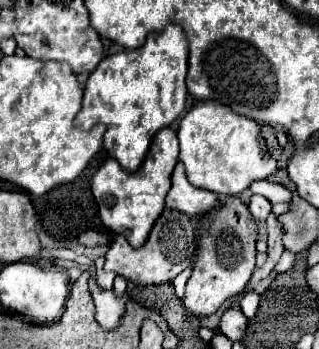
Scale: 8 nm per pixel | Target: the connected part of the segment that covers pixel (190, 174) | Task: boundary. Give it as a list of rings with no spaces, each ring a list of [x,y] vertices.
[[[197,102],[181,120],[179,130],[177,130],[177,138],[179,138],[179,160],[185,164],[185,174],[189,178],[189,182],[197,188],[205,188],[217,194],[225,194],[225,196],[235,196],[239,192],[243,192],[245,188],[249,188],[251,182],[255,182],[257,178],[267,178],[277,170],[277,162],[271,158],[265,140],[261,138],[261,128],[255,120],[245,118],[235,114],[231,108],[221,106],[219,102]]]

